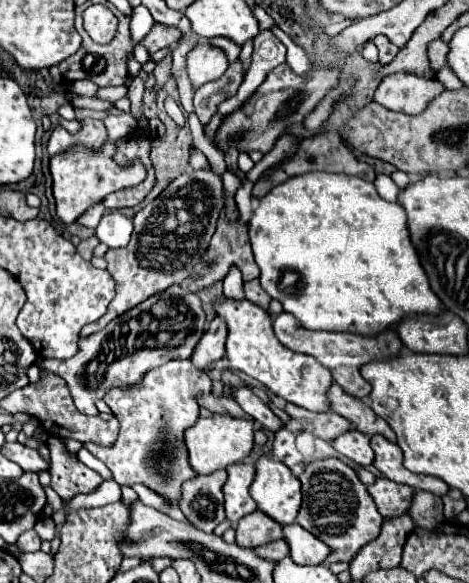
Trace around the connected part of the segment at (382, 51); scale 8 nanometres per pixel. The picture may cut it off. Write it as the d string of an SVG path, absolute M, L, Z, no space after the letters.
M377 36L377 38L373 40L373 44L375 44L377 50L379 50L379 64L389 64L389 62L395 58L395 54L399 52L397 46L393 46L387 38L381 38L381 36Z

